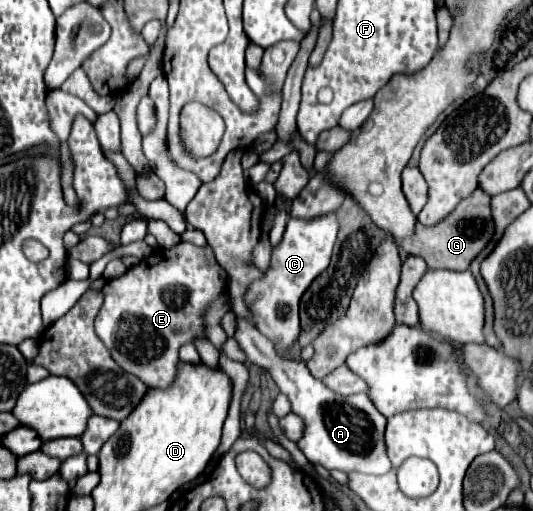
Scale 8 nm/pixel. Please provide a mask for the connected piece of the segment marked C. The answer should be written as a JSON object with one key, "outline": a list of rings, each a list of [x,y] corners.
{"outline":[[[334,212],[316,216],[312,220],[290,218],[282,242],[272,250],[270,270],[266,272],[264,278],[260,278],[260,282],[252,282],[246,294],[248,306],[252,308],[252,316],[256,320],[256,328],[284,350],[288,350],[300,334],[300,320],[298,320],[300,296],[306,292],[312,280],[328,268],[338,228],[340,222]]]}

